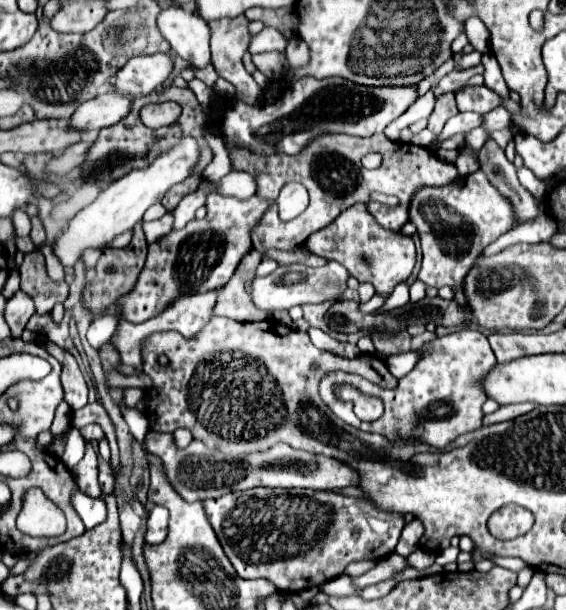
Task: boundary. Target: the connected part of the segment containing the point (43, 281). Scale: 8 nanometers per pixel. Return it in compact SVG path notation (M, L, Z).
M40 251L26 253L18 273L20 273L20 289L32 295L36 303L36 313L50 313L56 303L66 301L68 285L64 281L54 281L48 277L44 255Z

